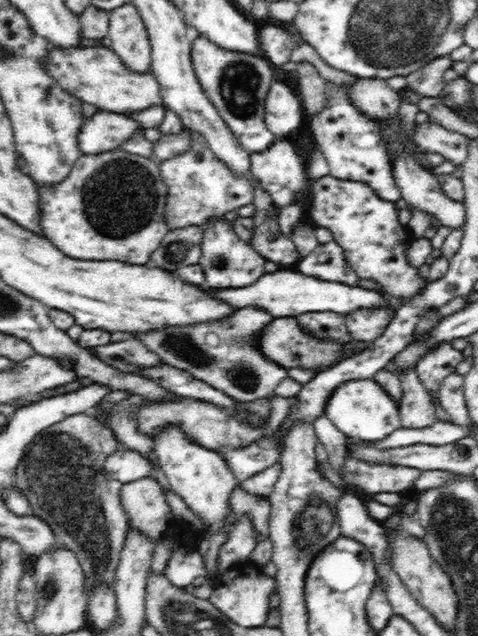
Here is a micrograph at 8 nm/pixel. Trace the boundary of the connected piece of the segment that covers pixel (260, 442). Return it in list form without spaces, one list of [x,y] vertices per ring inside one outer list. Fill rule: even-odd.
[[[265,434],[246,447],[226,451],[224,457],[239,483],[272,467],[279,461],[281,455],[282,447],[278,447],[274,442],[274,436],[268,437]]]

